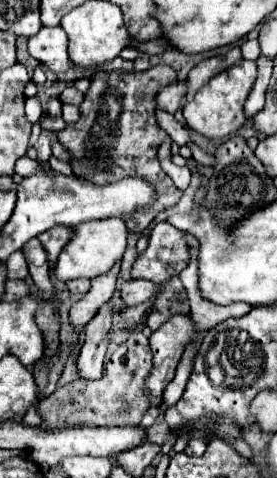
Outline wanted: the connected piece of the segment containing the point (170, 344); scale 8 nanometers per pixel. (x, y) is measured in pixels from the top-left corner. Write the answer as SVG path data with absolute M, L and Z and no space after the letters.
M176 315L168 323L164 323L158 331L152 333L150 337L150 349L152 349L152 371L148 379L144 381L144 389L148 389L148 397L152 397L152 407L162 405L162 393L166 385L174 379L174 371L178 365L178 359L190 343L194 335L194 325L190 317L186 315Z

